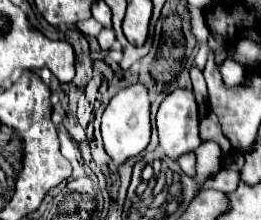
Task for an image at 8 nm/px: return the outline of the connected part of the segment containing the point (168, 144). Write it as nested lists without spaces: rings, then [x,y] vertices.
[[[178,88],[162,100],[156,114],[156,126],[160,148],[168,158],[178,160],[182,154],[188,154],[202,144],[198,122],[198,106],[190,90]]]

